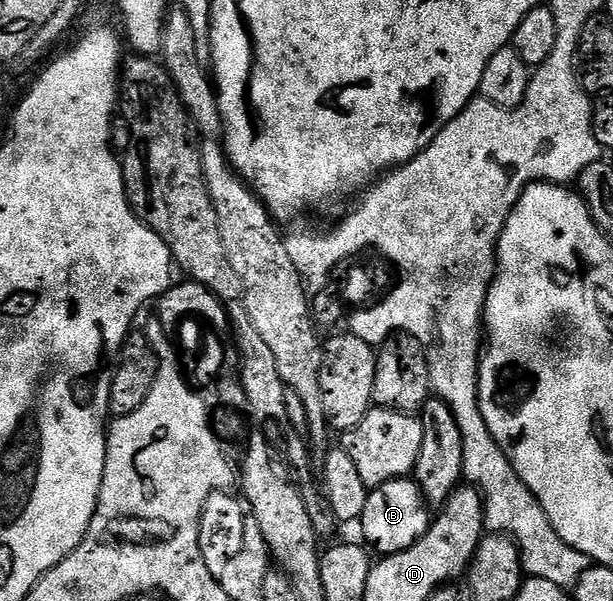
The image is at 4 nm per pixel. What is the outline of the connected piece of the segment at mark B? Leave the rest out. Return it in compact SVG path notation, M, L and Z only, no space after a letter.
M401 477L370 490L368 503L364 503L360 526L362 525L362 533L366 536L365 544L375 554L389 555L416 544L430 530L431 520L432 513L420 487L410 477Z

